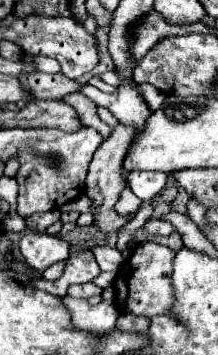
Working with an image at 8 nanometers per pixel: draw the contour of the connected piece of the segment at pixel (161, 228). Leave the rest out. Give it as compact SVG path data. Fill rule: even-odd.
M148 220L144 228L150 234L160 234L160 236L166 236L166 234L172 234L174 232L174 226L170 222L164 222L164 220Z

